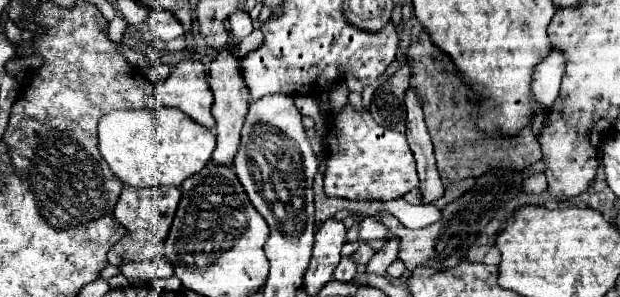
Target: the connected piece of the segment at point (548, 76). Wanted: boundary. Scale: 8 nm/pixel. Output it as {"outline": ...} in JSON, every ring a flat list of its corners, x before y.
{"outline":[[552,50,548,58,536,66,536,72,532,78,532,92,534,92,534,98,544,108,550,108,554,104,564,76,564,68,566,68,564,54,560,54,560,50]]}

